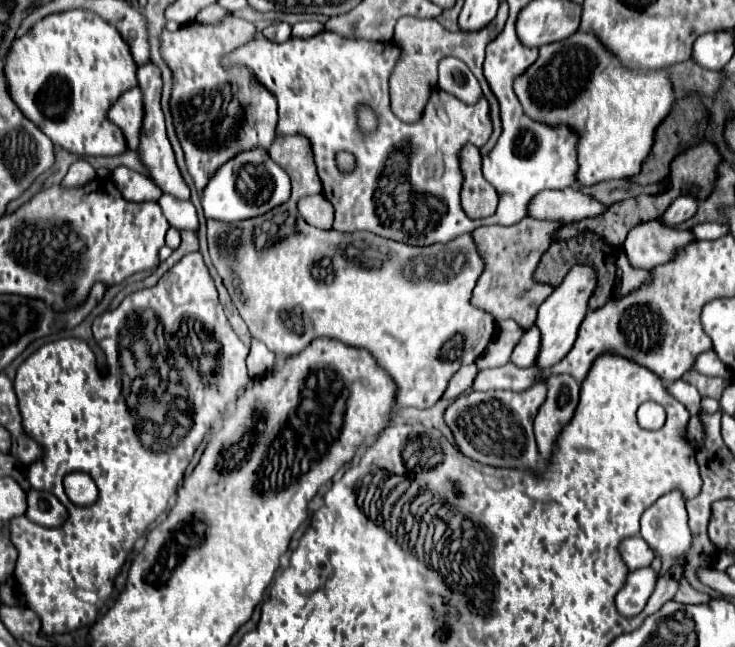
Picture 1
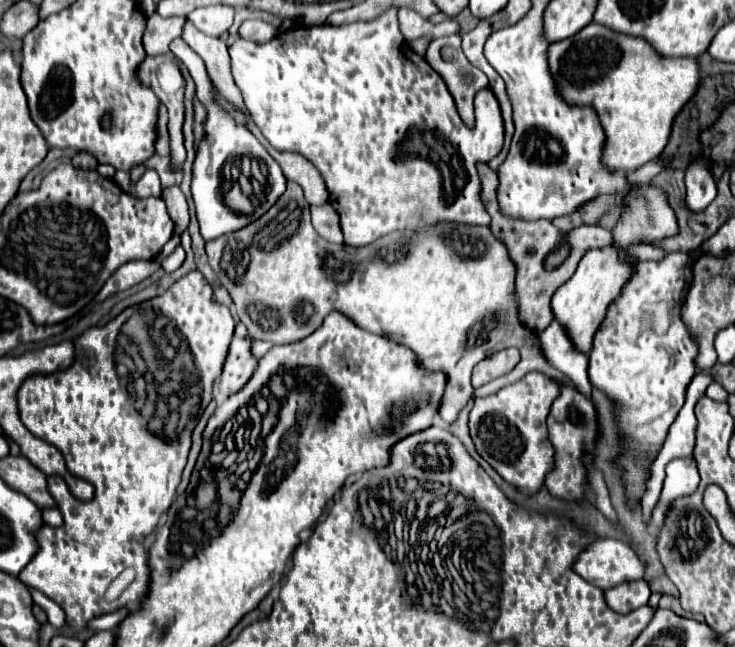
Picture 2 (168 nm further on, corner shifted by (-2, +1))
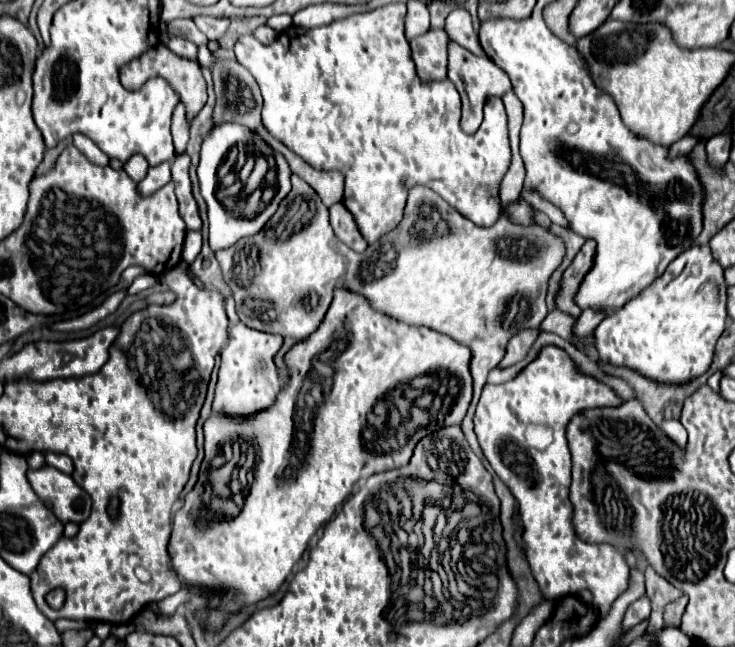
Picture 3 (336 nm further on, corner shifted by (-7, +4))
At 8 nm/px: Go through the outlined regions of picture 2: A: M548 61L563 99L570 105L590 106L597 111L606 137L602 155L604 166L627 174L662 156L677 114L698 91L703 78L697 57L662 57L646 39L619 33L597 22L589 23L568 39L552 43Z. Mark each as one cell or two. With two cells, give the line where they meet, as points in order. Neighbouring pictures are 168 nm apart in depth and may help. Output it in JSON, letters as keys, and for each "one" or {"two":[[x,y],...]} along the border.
{"A":"one"}

